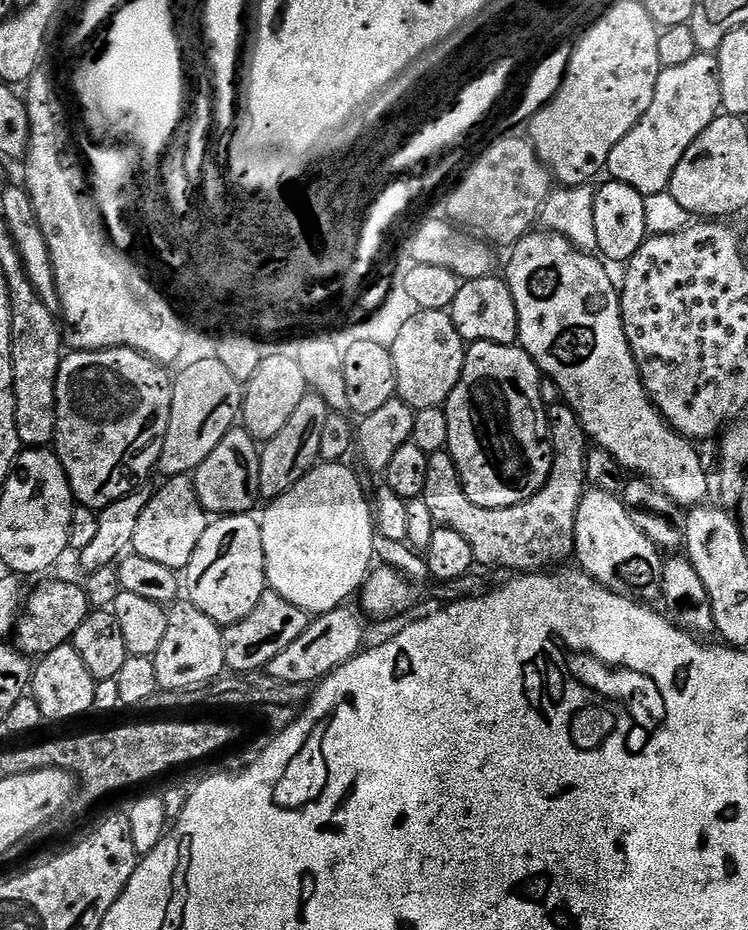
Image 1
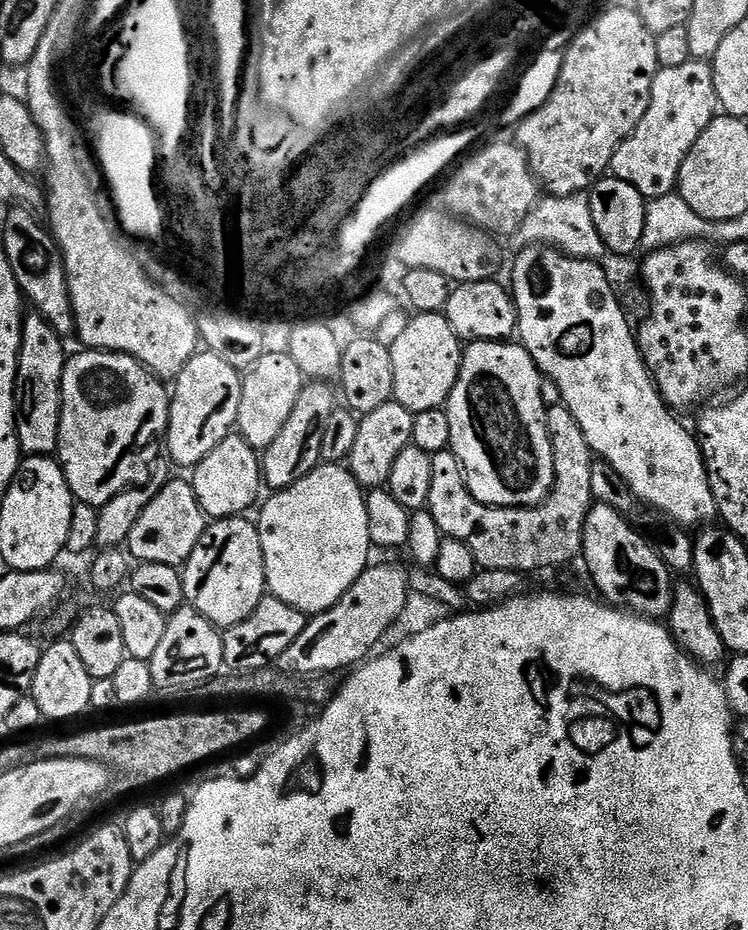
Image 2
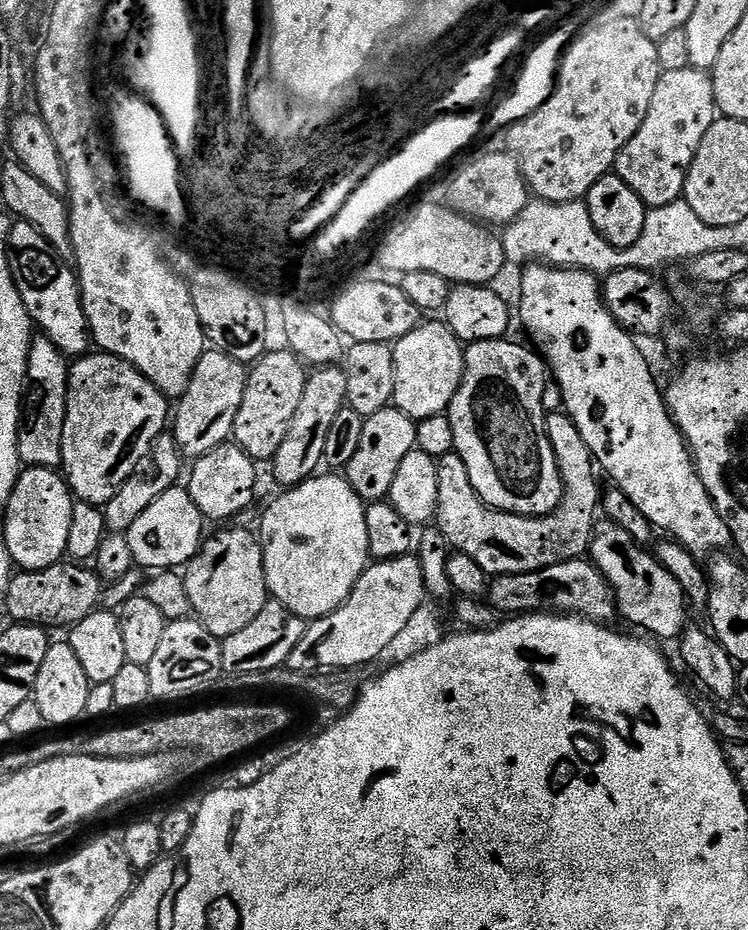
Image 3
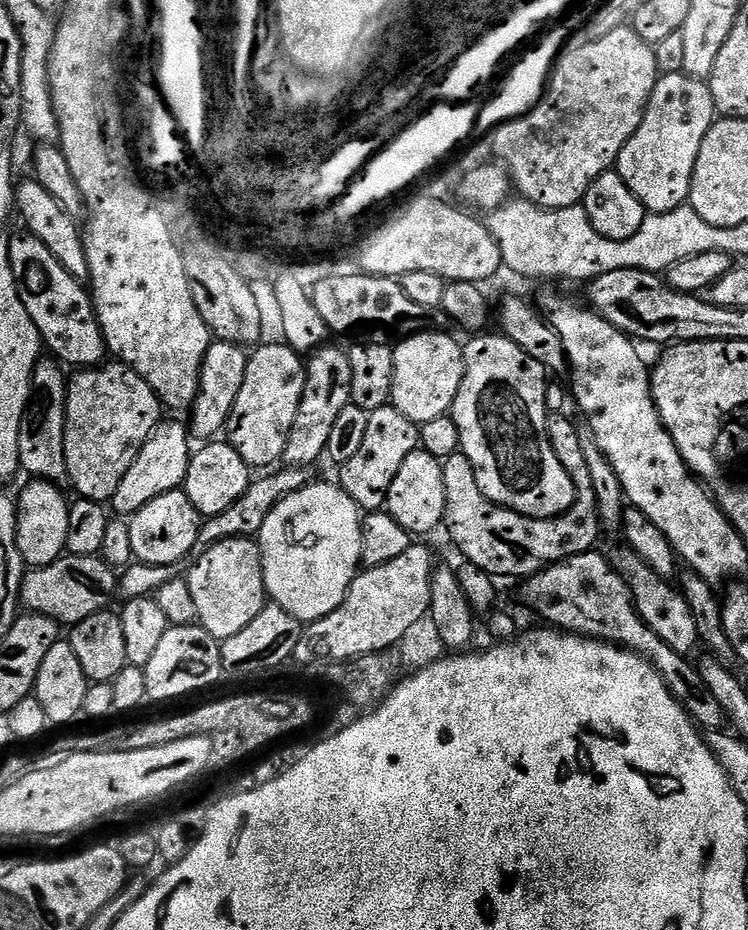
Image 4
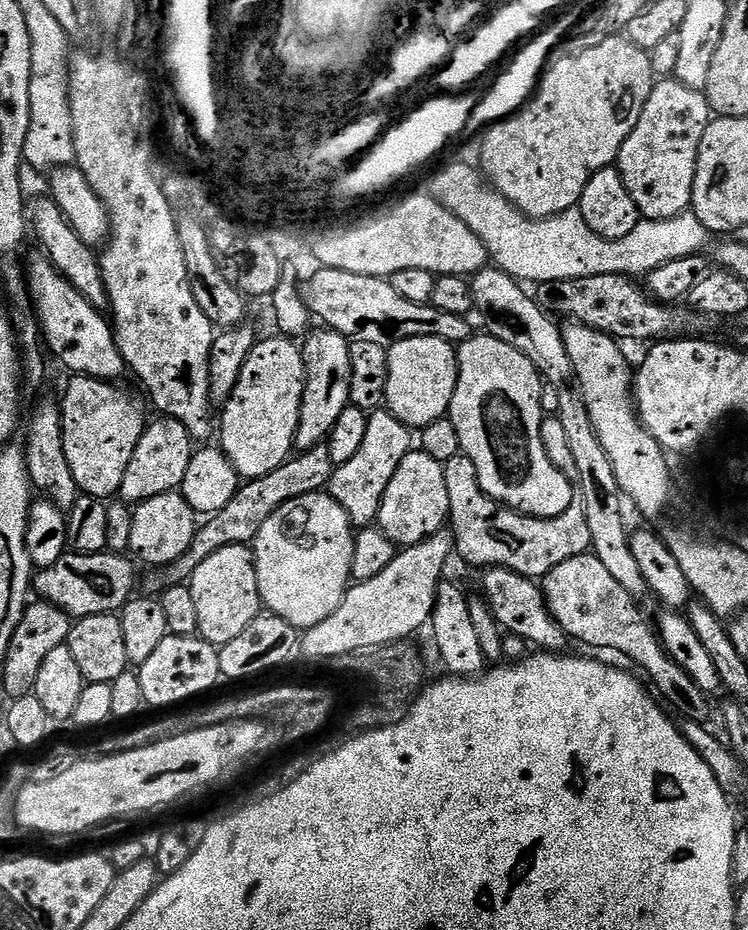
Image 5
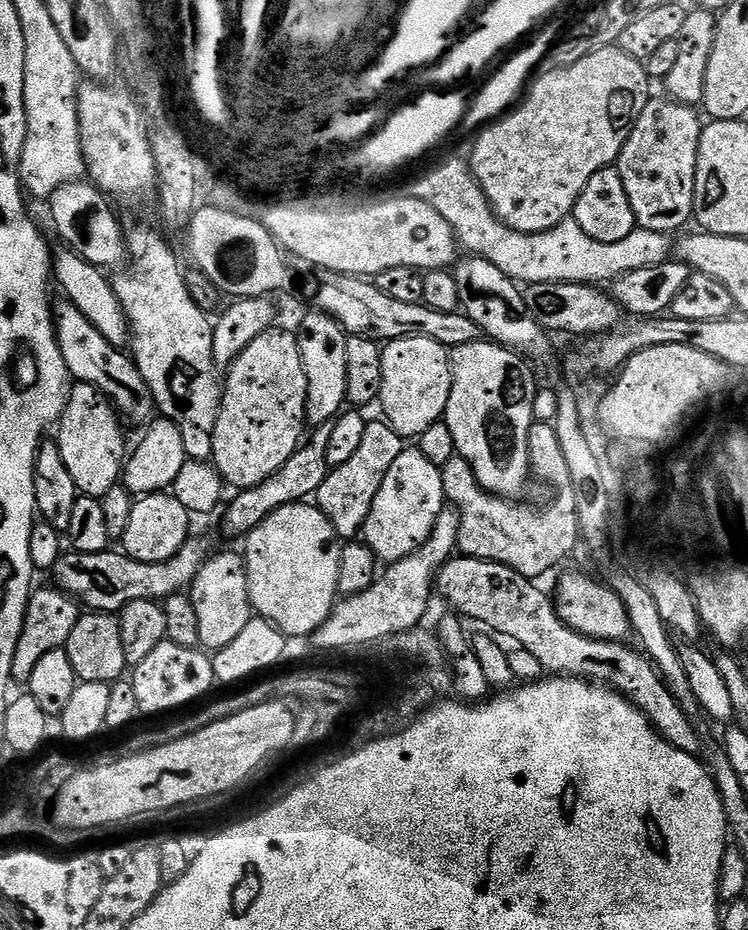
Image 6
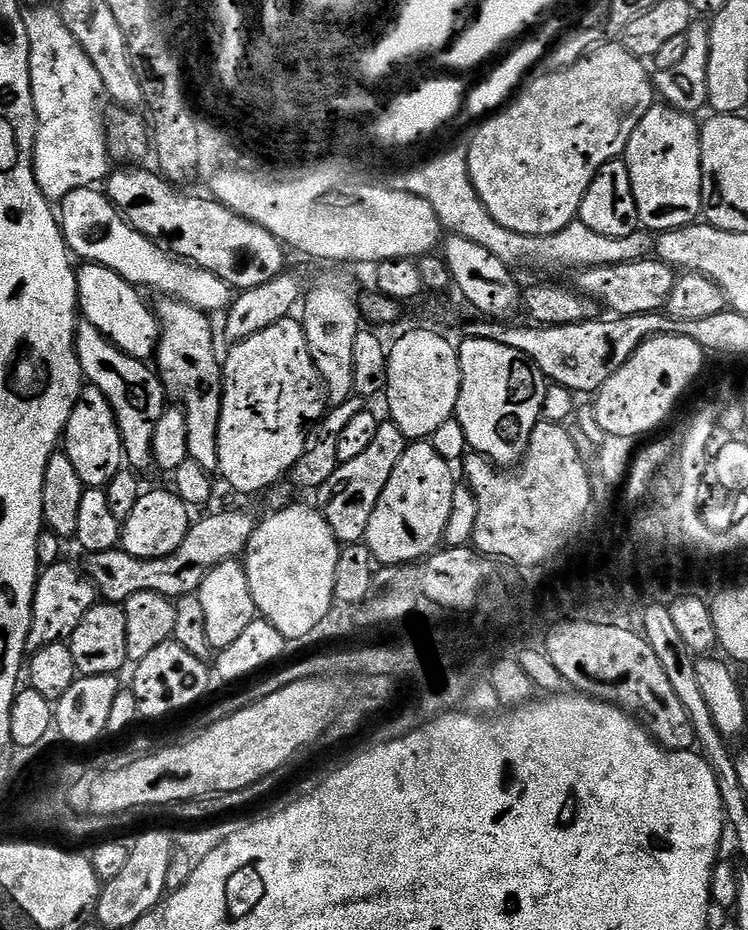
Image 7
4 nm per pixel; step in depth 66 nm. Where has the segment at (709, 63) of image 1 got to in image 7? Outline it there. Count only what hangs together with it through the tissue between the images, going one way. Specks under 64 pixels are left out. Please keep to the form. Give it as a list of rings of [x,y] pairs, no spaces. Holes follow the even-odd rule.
[[[656,102],[638,122],[638,130],[630,134],[622,159],[630,170],[638,218],[649,233],[678,230],[701,219],[702,154],[700,124],[696,119],[695,115]]]

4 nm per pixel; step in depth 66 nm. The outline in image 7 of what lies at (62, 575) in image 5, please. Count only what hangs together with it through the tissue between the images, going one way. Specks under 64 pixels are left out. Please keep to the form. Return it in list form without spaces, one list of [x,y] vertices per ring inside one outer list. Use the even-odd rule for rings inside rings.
[[[216,512],[213,516],[202,517],[197,524],[195,521],[189,527],[182,546],[178,546],[174,554],[143,560],[123,550],[93,552],[83,557],[82,571],[109,604],[123,605],[134,594],[143,592],[162,594],[175,602],[182,596],[199,593],[206,574],[210,574],[214,566],[237,559],[247,549],[257,523],[257,517],[252,517],[248,512]]]

